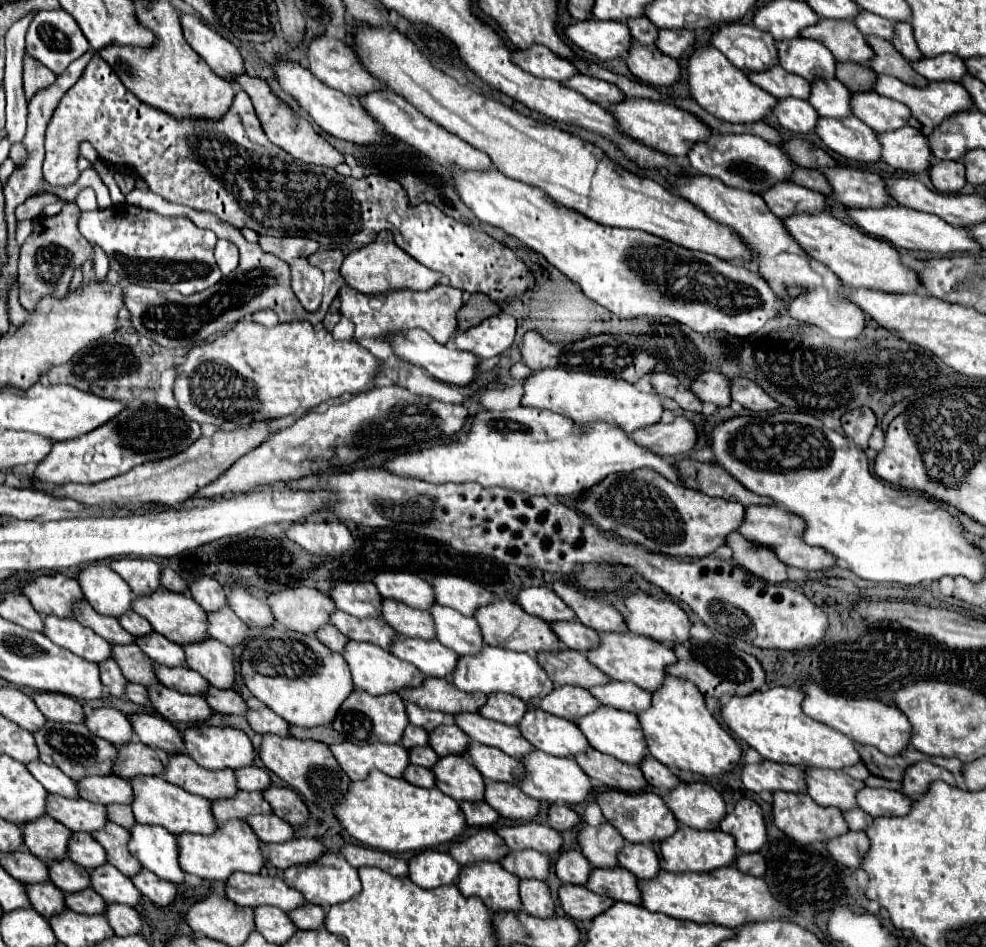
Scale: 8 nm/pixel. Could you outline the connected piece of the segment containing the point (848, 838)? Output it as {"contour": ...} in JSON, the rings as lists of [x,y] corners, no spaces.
{"contour":[[[849,832],[827,842],[827,848],[837,862],[845,864],[851,870],[857,870],[863,862],[863,856],[871,848],[871,842],[865,832]]]}

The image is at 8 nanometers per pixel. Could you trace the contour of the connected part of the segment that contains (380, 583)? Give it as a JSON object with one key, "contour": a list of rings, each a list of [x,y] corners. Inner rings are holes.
{"contour":[[[383,572],[373,578],[373,584],[383,598],[399,600],[417,610],[431,610],[435,604],[435,592],[429,582],[407,572]]]}

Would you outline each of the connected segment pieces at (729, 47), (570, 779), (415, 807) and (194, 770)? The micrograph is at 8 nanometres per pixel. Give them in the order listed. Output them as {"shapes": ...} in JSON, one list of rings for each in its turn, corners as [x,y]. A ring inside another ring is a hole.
{"shapes":[[[[735,22],[735,24],[723,26],[723,28],[719,28],[719,30],[713,34],[711,44],[713,44],[717,50],[721,50],[721,52],[729,58],[731,64],[735,64],[735,66],[739,68],[739,50],[733,48],[733,40],[739,38],[739,36],[749,36],[749,38],[763,40],[763,42],[767,44],[771,56],[773,56],[771,66],[777,66],[777,64],[779,64],[779,52],[777,52],[777,48],[775,48],[773,36],[767,34],[767,32],[763,32],[763,30],[757,30],[757,28],[751,26],[751,24],[739,24],[739,22]]],[[[535,750],[531,756],[523,758],[523,764],[527,768],[527,776],[521,778],[517,786],[535,800],[573,806],[573,804],[581,804],[595,796],[591,778],[583,772],[583,768],[573,758],[557,758],[557,756],[543,754],[543,752]]],[[[373,770],[367,780],[353,782],[347,798],[335,806],[335,814],[355,840],[391,854],[417,854],[449,844],[467,828],[461,806],[441,790],[417,788],[407,784],[405,778],[391,778],[379,770]]],[[[175,754],[171,756],[169,764],[165,766],[165,780],[171,780],[171,784],[181,786],[183,790],[191,794],[199,794],[207,800],[227,800],[235,798],[239,794],[235,772],[221,770],[211,772],[201,766],[187,754]]]]}

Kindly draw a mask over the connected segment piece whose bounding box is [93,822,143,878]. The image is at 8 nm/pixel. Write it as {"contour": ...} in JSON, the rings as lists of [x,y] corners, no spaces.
{"contour":[[[109,822],[103,830],[99,830],[99,834],[93,834],[93,836],[107,850],[109,864],[113,864],[119,872],[133,878],[135,874],[139,874],[143,870],[141,862],[127,850],[127,844],[129,844],[129,832],[127,830]]]}

